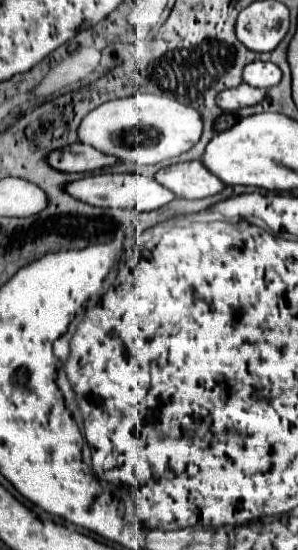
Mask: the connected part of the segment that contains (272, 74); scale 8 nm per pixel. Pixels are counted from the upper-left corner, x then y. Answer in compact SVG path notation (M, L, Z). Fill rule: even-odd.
M256 60L250 66L246 66L244 74L242 74L244 82L250 86L258 86L258 88L272 88L282 80L282 70L272 64L272 62L262 62Z

